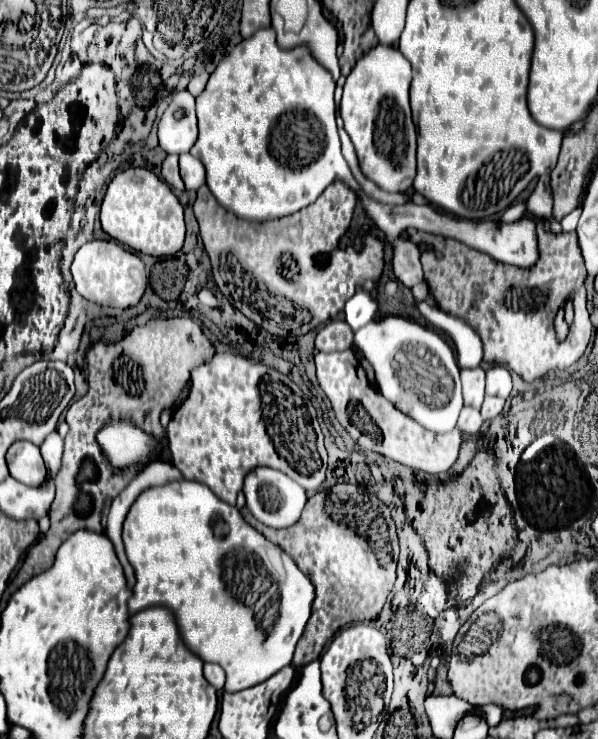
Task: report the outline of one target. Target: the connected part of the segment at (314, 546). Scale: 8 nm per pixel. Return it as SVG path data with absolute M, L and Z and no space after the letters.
M324 494L312 496L302 512L302 518L290 528L272 530L256 522L250 514L246 516L246 520L258 532L262 532L270 542L280 546L286 554L290 554L292 560L298 564L298 568L306 576L310 576L316 588L312 616L296 646L296 654L292 662L294 668L302 668L302 664L318 660L322 654L322 648L332 640L332 636L342 626L350 622L378 618L388 594L392 592L392 586L396 580L396 568L380 566L374 556L374 550L368 546L368 540L364 536L356 534L356 530L352 530L346 524L336 524L324 512Z

